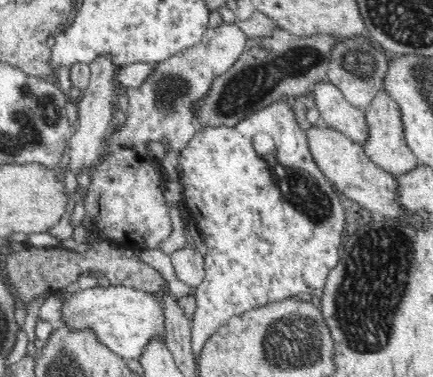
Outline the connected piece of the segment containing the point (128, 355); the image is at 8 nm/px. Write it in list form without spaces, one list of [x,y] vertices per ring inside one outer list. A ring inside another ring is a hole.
[[[110,285],[87,288],[67,296],[69,298],[61,313],[63,325],[66,324],[70,330],[92,328],[97,339],[124,360],[138,359],[144,354],[147,344],[155,338],[164,341],[167,339],[164,308],[155,294],[131,287]]]

